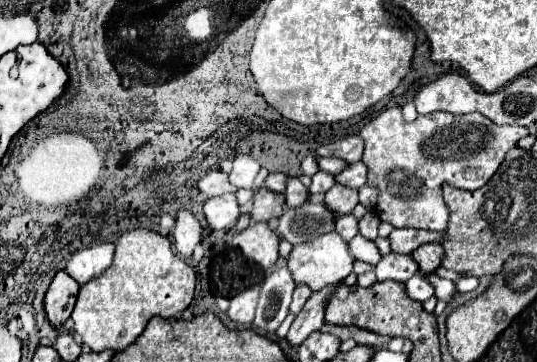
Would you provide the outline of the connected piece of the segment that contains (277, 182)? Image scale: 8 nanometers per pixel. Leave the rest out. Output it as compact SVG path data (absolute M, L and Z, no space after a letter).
M269 173L267 179L265 179L265 187L275 191L275 193L283 193L285 191L285 179L287 175L281 175L281 173Z

